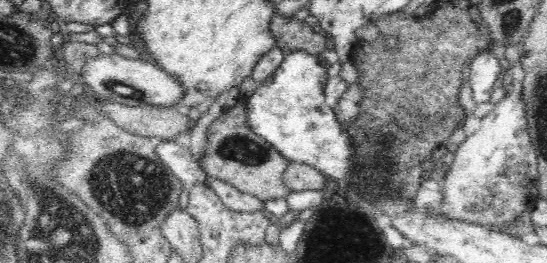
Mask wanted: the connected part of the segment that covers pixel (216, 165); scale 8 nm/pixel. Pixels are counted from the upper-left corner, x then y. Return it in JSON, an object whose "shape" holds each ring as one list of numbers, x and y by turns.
{"shape":[[245,100,230,108,224,115,219,115,207,128,206,150,202,156,201,167,207,176,224,180,240,192,252,194,263,202,286,198,291,190,283,183,282,175,289,164,290,160,252,132,246,120]]}

